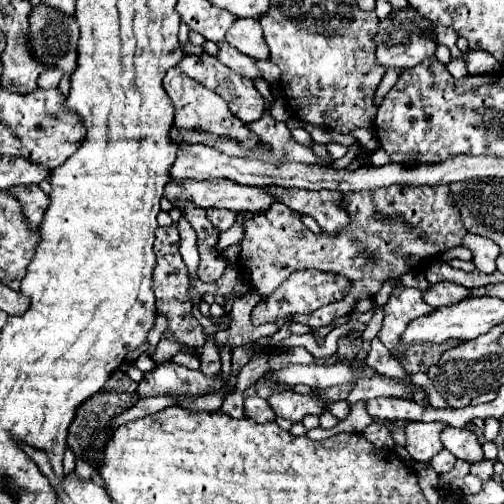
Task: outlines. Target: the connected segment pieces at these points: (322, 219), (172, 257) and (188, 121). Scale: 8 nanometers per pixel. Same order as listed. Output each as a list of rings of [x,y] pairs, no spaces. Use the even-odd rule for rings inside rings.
[[[270,185],[266,191],[272,197],[276,197],[276,201],[282,201],[300,215],[314,217],[318,225],[330,235],[338,235],[350,223],[350,215],[344,213],[340,205],[336,205],[336,197],[340,197],[340,193],[336,191],[326,191],[326,189],[308,191],[308,189],[278,187],[278,185]]]
[[[174,225],[156,229],[156,241],[154,241],[154,253],[156,253],[156,269],[154,269],[154,293],[156,293],[156,309],[168,319],[168,333],[176,333],[182,343],[190,347],[202,347],[204,345],[204,329],[198,323],[198,319],[192,315],[192,301],[188,295],[188,269],[182,261],[182,255],[178,251],[180,247],[180,235]]]
[[[172,67],[166,71],[164,89],[166,89],[166,93],[172,99],[174,109],[176,109],[176,117],[174,117],[176,127],[180,127],[180,129],[202,129],[202,131],[212,131],[216,135],[228,135],[228,137],[238,139],[244,147],[256,145],[256,137],[252,137],[252,133],[248,133],[246,125],[238,117],[232,117],[226,101],[222,101],[218,93],[192,81],[178,67]]]

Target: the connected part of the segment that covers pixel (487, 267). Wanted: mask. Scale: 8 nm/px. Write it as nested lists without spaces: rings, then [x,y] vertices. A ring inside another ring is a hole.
[[[468,233],[466,237],[464,237],[464,241],[462,241],[462,245],[466,245],[472,253],[474,253],[474,263],[476,263],[476,267],[482,271],[482,273],[492,273],[496,267],[494,267],[494,261],[496,261],[496,257],[500,255],[500,249],[498,249],[498,245],[494,243],[494,241],[490,241],[490,239],[484,239],[484,237],[480,237],[480,235],[472,235],[472,233]]]

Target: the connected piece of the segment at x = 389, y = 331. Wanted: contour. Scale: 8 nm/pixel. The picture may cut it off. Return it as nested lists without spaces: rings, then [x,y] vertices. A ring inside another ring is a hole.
[[[396,287],[390,295],[384,309],[384,323],[378,333],[378,339],[392,351],[400,343],[400,333],[406,329],[408,321],[430,313],[432,307],[424,305],[422,293],[412,287]]]

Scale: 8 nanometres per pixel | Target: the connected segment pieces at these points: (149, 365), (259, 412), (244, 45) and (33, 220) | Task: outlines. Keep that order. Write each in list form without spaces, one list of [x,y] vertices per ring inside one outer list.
[[[142,353],[142,355],[140,355],[135,361],[126,361],[126,363],[128,363],[130,367],[136,367],[136,369],[144,371],[144,373],[150,371],[150,369],[154,369],[154,365],[156,365],[156,363],[152,361],[152,357],[148,357],[146,353]]]
[[[248,395],[244,397],[244,415],[254,419],[254,421],[272,421],[276,415],[272,413],[270,405],[266,399],[258,397],[258,395]]]
[[[238,19],[236,25],[232,25],[228,31],[228,43],[256,61],[270,57],[258,19]]]
[[[16,185],[8,191],[20,201],[30,225],[38,227],[48,205],[50,205],[50,197],[38,185]]]

